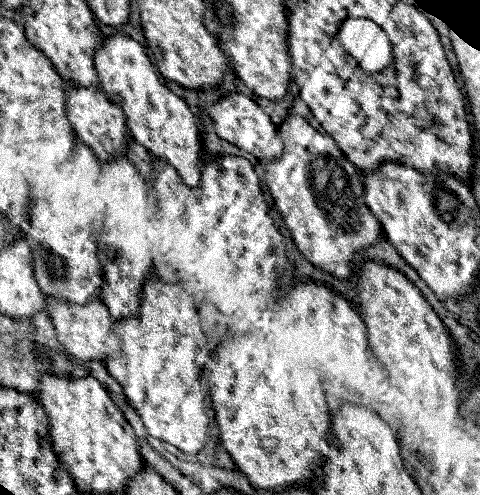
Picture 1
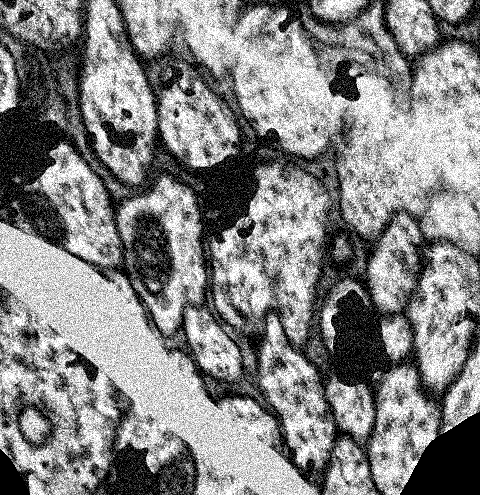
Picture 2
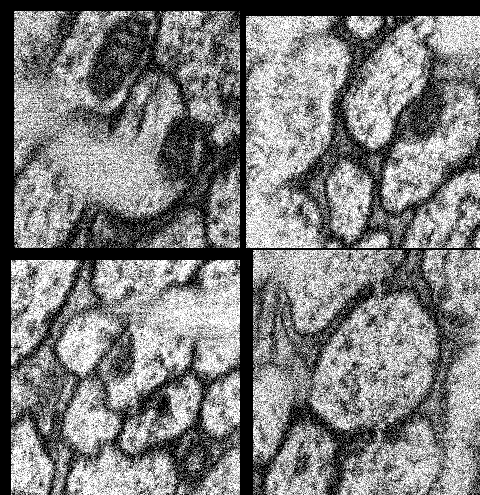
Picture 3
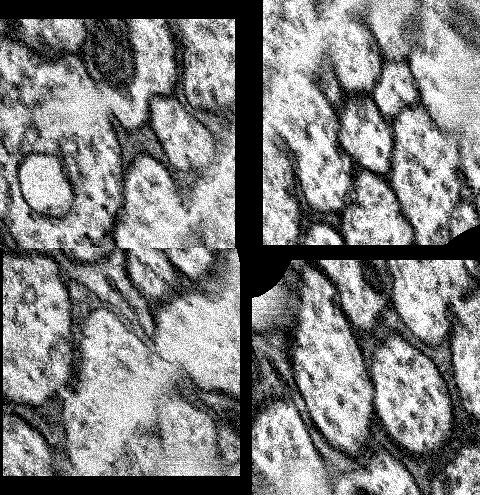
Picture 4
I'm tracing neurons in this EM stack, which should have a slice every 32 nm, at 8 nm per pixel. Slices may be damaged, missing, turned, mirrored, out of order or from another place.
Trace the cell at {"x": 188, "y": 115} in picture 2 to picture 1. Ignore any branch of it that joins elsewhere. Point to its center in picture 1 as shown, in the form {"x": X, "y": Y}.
{"x": 325, "y": 333}

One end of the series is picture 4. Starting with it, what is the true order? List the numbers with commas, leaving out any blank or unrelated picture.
4, 1, 3, 2

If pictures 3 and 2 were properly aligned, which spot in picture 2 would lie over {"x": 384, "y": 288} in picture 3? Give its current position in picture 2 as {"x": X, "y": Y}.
{"x": 333, "y": 145}

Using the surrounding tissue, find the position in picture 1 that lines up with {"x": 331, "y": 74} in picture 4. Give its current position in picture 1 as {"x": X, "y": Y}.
{"x": 145, "y": 172}

